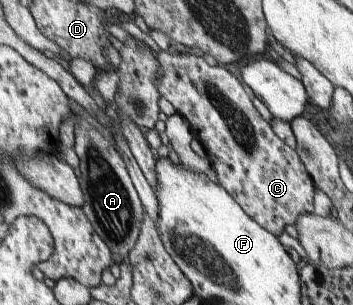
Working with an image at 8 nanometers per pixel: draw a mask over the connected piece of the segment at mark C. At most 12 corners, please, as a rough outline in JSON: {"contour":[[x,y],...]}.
{"contour":[[151,52],[217,182],[278,237],[314,180],[229,70]]}

